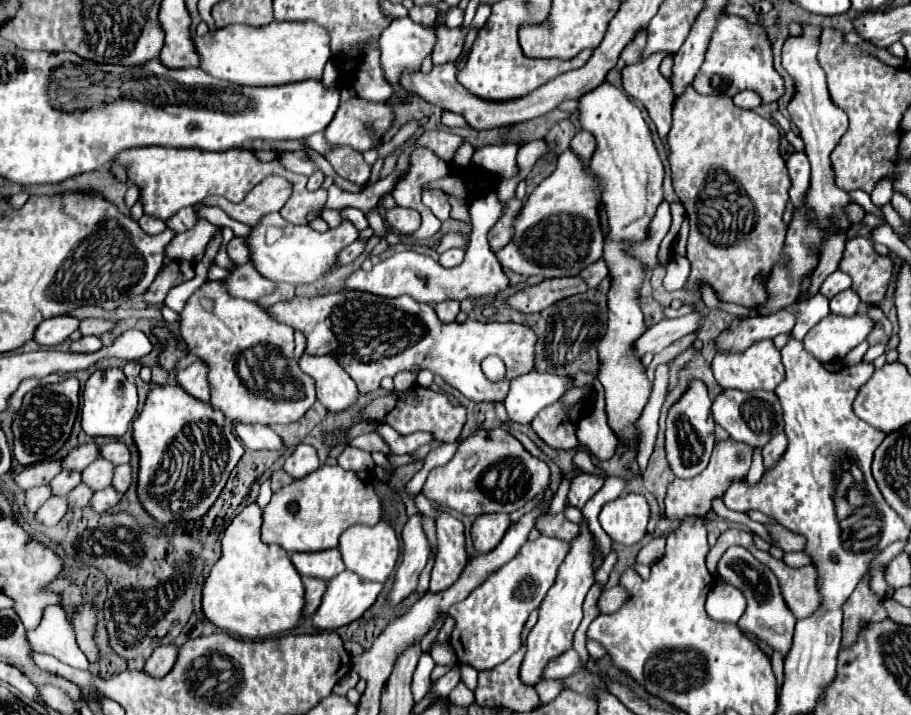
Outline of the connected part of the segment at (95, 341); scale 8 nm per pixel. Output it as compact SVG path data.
M83 336L83 338L79 338L79 340L75 340L71 344L71 352L95 352L101 346L103 344L101 344L101 340L97 336Z

